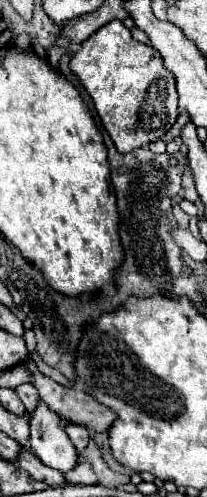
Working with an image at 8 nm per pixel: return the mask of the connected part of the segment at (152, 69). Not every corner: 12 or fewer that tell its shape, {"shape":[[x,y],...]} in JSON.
{"shape":[[121,20],[71,70],[121,154],[167,134],[173,74]]}

